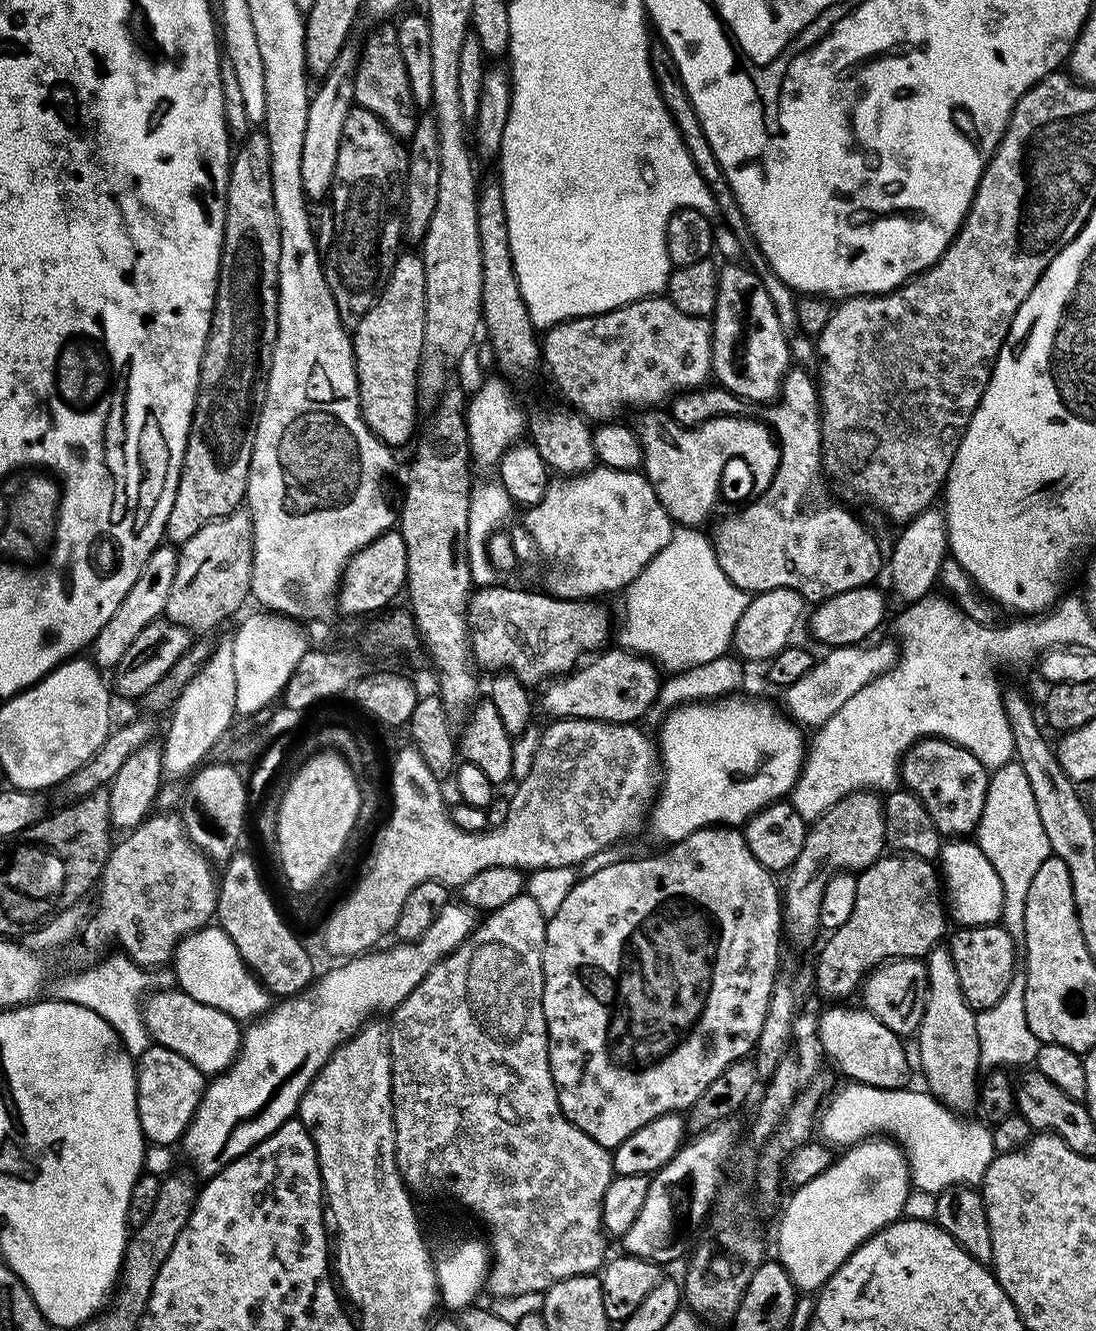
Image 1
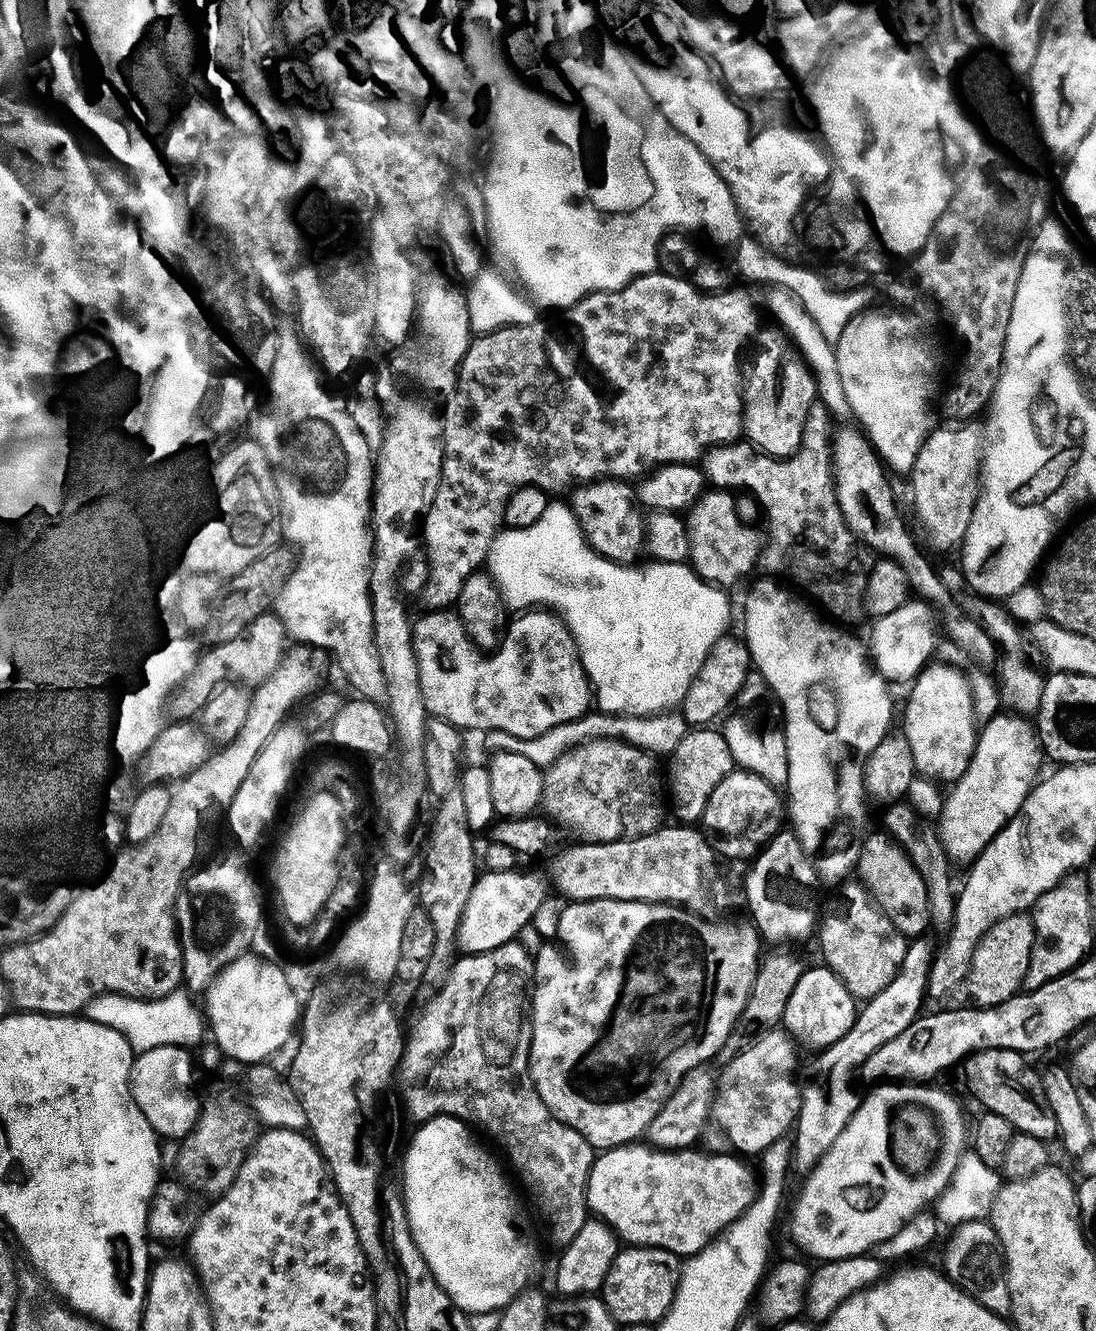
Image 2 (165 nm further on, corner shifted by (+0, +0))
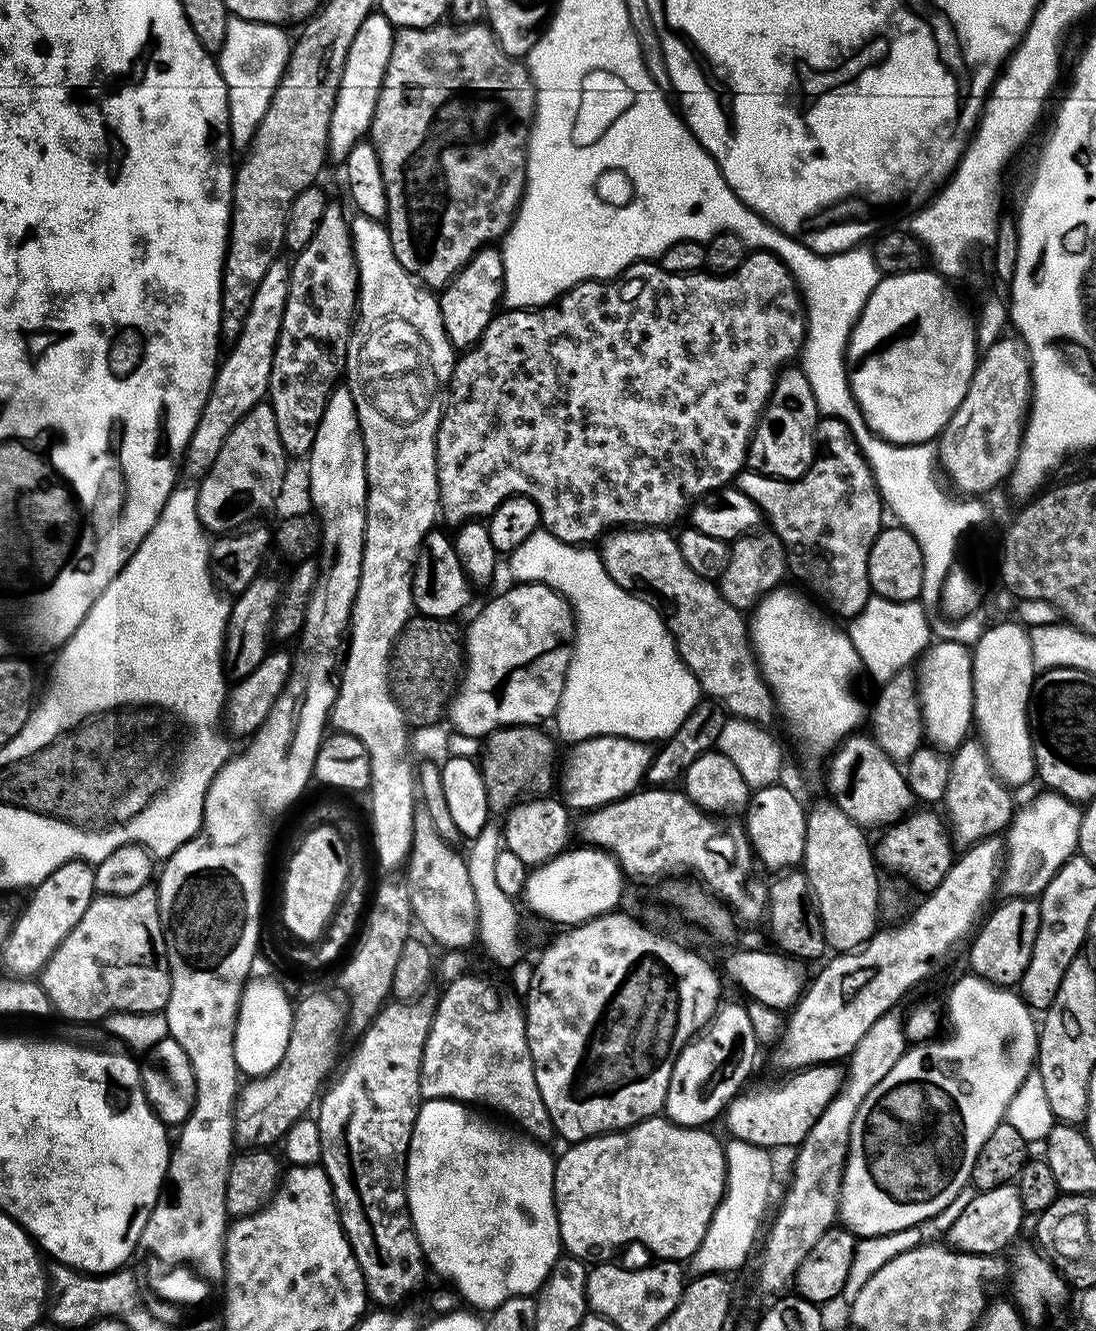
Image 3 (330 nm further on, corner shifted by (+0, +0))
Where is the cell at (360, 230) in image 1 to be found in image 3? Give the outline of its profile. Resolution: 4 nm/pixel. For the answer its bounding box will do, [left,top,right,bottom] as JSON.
[267,202,360,457]

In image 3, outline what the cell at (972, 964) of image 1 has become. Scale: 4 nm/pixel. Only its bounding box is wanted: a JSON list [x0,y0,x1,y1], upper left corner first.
[967,896,1040,989]

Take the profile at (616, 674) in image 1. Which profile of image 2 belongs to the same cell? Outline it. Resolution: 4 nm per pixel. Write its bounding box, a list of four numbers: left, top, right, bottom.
[412,610,594,739]

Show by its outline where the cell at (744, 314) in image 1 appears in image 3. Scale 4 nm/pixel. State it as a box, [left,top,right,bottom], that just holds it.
[747,366,821,480]

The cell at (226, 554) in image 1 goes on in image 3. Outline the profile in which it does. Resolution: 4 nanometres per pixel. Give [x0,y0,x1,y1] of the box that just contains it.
[194,403,290,534]

